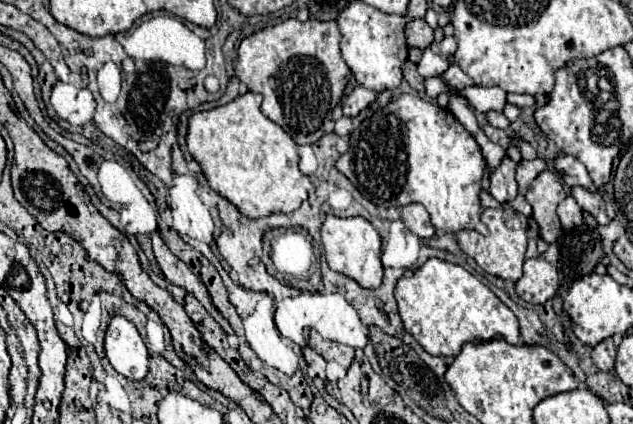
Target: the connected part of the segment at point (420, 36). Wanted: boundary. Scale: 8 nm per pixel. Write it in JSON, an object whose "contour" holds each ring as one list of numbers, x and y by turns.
{"contour":[[408,26,406,38,408,38,410,46,428,48,434,42,434,30,430,26]]}

